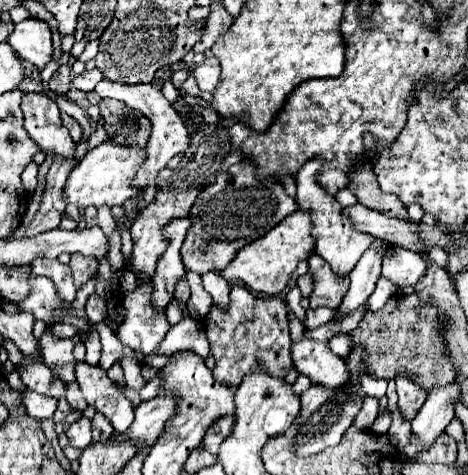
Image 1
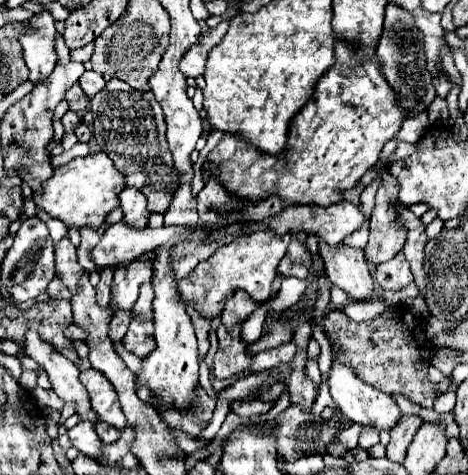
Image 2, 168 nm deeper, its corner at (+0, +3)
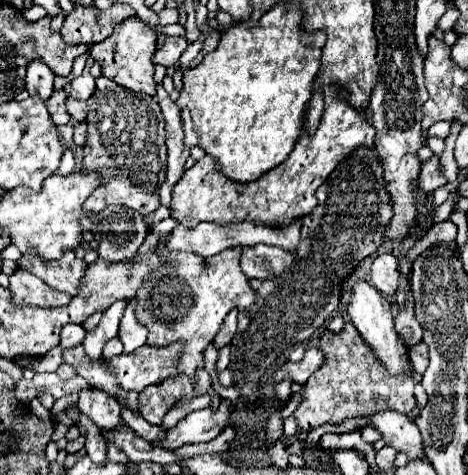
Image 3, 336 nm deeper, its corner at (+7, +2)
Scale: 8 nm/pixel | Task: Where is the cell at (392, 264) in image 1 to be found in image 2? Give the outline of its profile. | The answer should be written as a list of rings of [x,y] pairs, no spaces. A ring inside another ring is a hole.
[[[397,253],[391,261],[379,265],[375,271],[375,281],[385,291],[399,291],[399,289],[407,287],[413,281],[413,273],[411,273],[409,263],[403,257],[403,253]]]

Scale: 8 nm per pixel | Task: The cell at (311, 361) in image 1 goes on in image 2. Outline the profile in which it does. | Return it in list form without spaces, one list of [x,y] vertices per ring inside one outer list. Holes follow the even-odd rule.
[[[333,361],[331,373],[329,373],[329,389],[331,389],[333,401],[339,405],[341,413],[343,413],[349,421],[353,421],[353,423],[367,425],[367,427],[375,427],[375,429],[379,429],[379,431],[383,431],[383,429],[391,431],[391,429],[399,423],[401,411],[399,411],[395,399],[391,399],[389,395],[381,393],[379,389],[363,383],[349,367],[341,365],[339,361]]]

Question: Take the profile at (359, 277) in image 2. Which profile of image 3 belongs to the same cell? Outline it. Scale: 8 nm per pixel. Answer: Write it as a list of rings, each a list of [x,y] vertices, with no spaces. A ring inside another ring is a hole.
[[[358,280],[354,284],[352,294],[350,294],[350,302],[348,302],[348,316],[354,322],[354,326],[358,328],[360,336],[372,346],[372,350],[380,358],[380,362],[384,362],[384,368],[390,370],[390,374],[398,374],[398,372],[408,370],[408,348],[404,346],[402,338],[394,330],[390,302],[384,296],[380,296],[380,292],[374,286],[370,286],[366,280]]]

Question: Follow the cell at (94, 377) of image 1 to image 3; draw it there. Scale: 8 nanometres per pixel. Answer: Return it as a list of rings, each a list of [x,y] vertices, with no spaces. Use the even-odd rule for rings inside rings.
[[[86,388],[80,392],[78,408],[92,418],[100,430],[112,430],[120,424],[120,404],[106,392]]]

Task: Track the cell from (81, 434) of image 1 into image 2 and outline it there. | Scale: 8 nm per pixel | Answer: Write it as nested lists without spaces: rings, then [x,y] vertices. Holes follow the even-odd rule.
[[[81,421],[79,425],[75,425],[73,429],[69,429],[69,437],[75,449],[79,449],[83,455],[87,457],[97,457],[101,453],[103,443],[99,441],[95,429],[91,427],[89,421]]]

